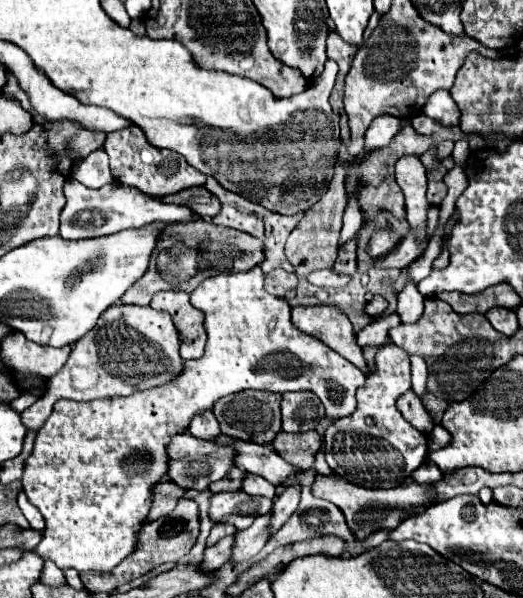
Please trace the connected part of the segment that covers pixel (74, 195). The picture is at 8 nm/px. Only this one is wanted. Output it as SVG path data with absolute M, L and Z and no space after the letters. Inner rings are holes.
M70 179L64 185L66 205L60 215L60 235L64 239L76 241L76 239L90 239L90 237L102 237L110 233L118 233L122 229L136 229L150 223L180 223L194 217L194 213L184 205L166 205L158 199L152 199L146 193L138 193L138 189L126 187L122 183L108 183L100 189L84 187L82 183Z

